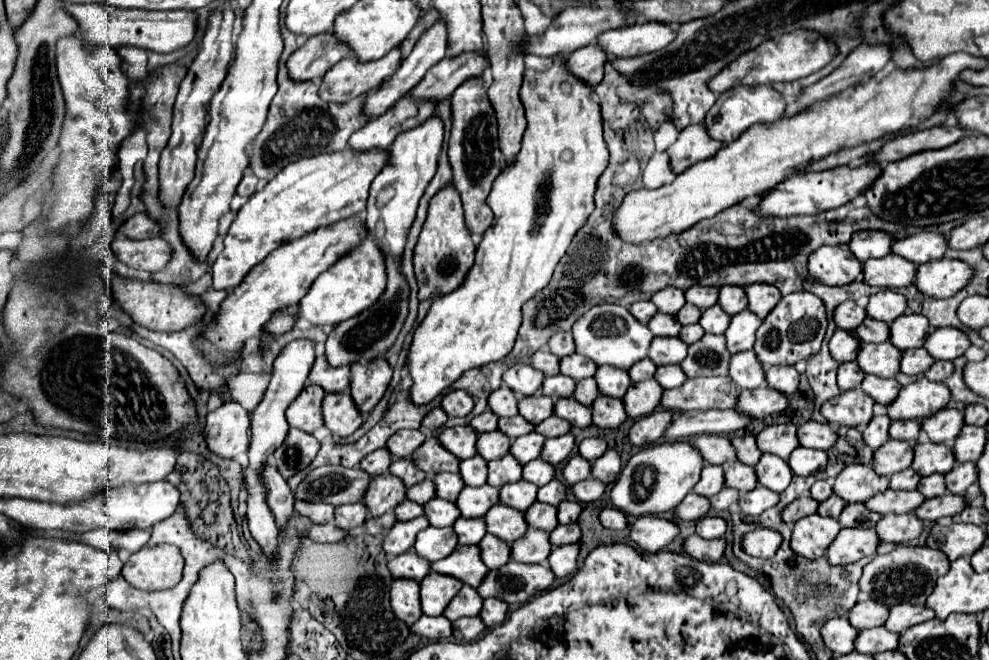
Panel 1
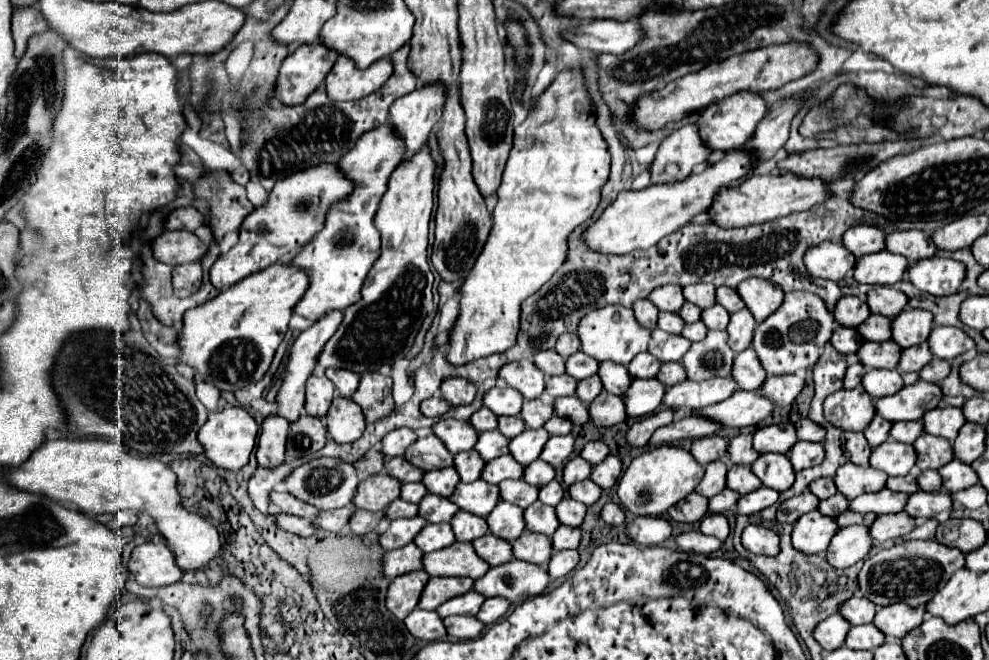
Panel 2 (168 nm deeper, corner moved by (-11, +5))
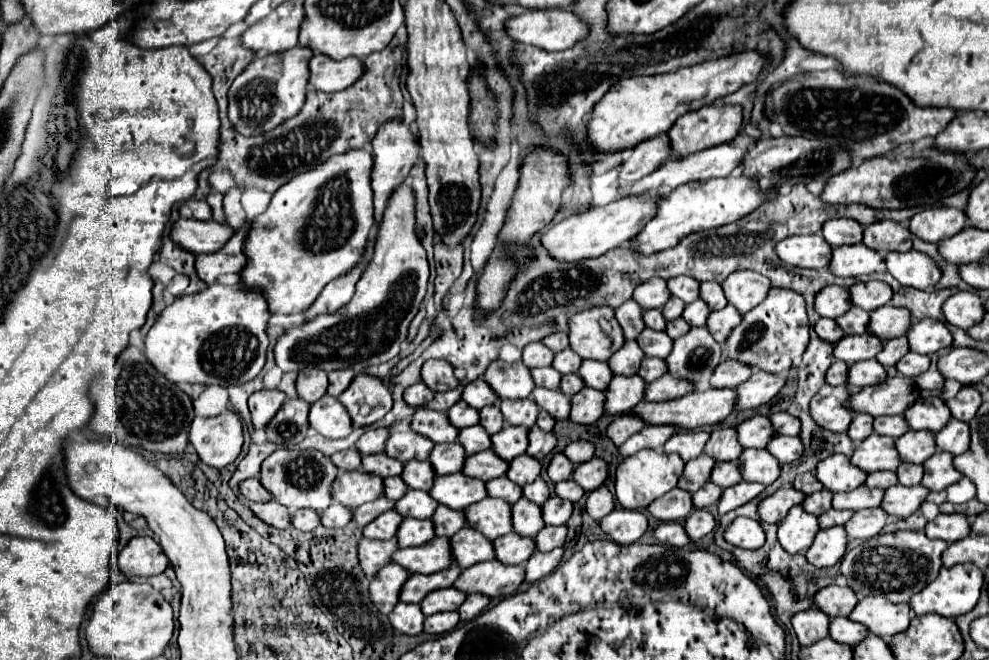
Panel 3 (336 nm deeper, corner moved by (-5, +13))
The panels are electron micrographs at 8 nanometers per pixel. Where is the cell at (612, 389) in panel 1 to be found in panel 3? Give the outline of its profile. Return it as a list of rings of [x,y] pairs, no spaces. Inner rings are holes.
[[[584,361],[578,369],[578,375],[582,377],[586,387],[592,387],[598,391],[606,391],[612,379],[612,371],[606,367],[604,361]]]

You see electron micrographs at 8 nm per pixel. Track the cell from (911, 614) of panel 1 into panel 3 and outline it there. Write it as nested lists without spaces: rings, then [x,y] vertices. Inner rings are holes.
[[[872,595],[858,601],[848,615],[852,621],[862,623],[868,633],[888,639],[910,625],[910,607],[906,603],[894,605],[884,595]]]

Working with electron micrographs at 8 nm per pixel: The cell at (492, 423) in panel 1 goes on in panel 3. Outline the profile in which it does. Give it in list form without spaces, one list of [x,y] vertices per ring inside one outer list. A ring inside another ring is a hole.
[[[462,401],[454,403],[454,405],[446,411],[446,415],[448,415],[450,423],[452,423],[454,427],[458,427],[458,429],[470,427],[470,425],[478,425],[478,411],[472,409],[470,405],[462,403]]]

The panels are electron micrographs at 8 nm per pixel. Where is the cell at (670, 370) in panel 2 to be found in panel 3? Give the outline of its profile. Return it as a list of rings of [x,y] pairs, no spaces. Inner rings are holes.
[[[644,357],[640,363],[640,369],[638,369],[638,375],[646,383],[652,383],[654,379],[662,377],[664,373],[666,373],[666,363],[664,363],[664,359],[658,359],[658,357]]]

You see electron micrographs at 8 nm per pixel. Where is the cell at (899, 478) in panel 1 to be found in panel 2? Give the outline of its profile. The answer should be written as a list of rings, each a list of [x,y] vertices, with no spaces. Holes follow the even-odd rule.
[[[912,473],[910,475],[902,475],[902,477],[890,477],[888,479],[888,489],[892,489],[892,491],[904,491],[908,495],[920,491],[918,481],[916,481],[916,477]]]

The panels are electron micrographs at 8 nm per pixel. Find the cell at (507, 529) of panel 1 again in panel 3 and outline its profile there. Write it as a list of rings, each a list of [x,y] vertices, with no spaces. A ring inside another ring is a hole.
[[[486,497],[478,503],[468,505],[464,509],[464,515],[466,515],[466,523],[472,529],[480,531],[490,541],[512,531],[512,527],[510,527],[510,505],[506,505],[502,499]]]

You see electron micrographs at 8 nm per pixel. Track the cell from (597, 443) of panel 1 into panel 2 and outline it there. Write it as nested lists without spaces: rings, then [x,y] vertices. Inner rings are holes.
[[[590,441],[590,443],[584,445],[584,449],[582,449],[580,455],[582,455],[588,463],[598,465],[600,461],[604,461],[604,459],[608,457],[608,453],[610,453],[610,449],[608,449],[608,445],[606,445],[604,441]]]

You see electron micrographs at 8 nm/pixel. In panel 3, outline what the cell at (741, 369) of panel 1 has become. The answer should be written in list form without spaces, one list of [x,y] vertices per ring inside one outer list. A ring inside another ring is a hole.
[[[730,359],[720,361],[720,365],[714,369],[710,377],[710,385],[714,389],[736,389],[740,383],[744,383],[752,375],[752,369],[742,367],[742,363],[734,363]]]

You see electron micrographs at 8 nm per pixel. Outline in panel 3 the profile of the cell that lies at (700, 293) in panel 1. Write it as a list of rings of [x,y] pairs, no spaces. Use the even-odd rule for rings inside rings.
[[[674,277],[674,279],[668,279],[668,291],[682,299],[684,303],[692,303],[694,299],[698,299],[698,287],[700,283],[696,279],[690,279],[690,277]]]

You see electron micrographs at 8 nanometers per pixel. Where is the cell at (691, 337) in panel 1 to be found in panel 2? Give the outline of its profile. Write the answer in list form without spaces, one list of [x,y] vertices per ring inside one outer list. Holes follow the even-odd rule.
[[[702,321],[688,323],[688,325],[684,327],[684,331],[682,331],[682,335],[684,335],[686,339],[690,339],[690,341],[702,341],[702,339],[706,337],[706,333],[708,333],[708,329],[704,327]]]

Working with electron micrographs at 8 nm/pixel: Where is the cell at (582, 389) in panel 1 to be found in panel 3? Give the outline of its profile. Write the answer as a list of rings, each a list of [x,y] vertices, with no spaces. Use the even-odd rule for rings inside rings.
[[[570,373],[570,375],[564,375],[560,379],[560,391],[564,395],[568,395],[568,397],[574,395],[574,393],[578,393],[582,387],[584,387],[584,383],[582,383],[582,379],[580,379],[578,373]]]

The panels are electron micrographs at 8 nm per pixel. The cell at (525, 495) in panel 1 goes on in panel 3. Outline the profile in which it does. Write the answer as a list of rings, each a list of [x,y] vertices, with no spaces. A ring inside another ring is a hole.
[[[498,477],[486,483],[486,491],[490,497],[504,499],[506,503],[516,503],[522,497],[522,487],[516,487],[516,483],[510,483],[506,477]]]

